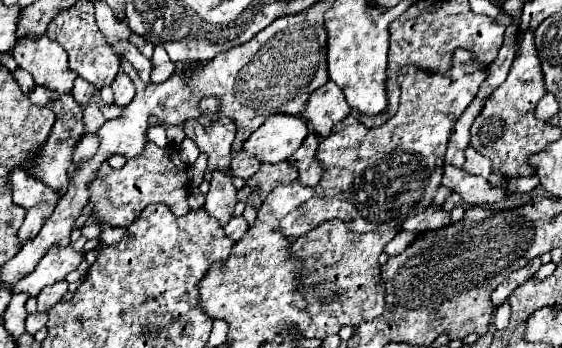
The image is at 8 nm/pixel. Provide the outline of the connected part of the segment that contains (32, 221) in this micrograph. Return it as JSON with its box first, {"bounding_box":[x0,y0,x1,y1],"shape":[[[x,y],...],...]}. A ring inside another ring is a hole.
{"bounding_box":[19,203,53,243],"shape":[[[43,203],[43,205],[33,207],[33,209],[27,211],[27,217],[25,217],[25,221],[19,229],[19,241],[21,243],[27,241],[29,237],[35,237],[35,233],[39,233],[39,229],[43,227],[43,221],[51,215],[51,209],[53,209],[53,205]]]}

